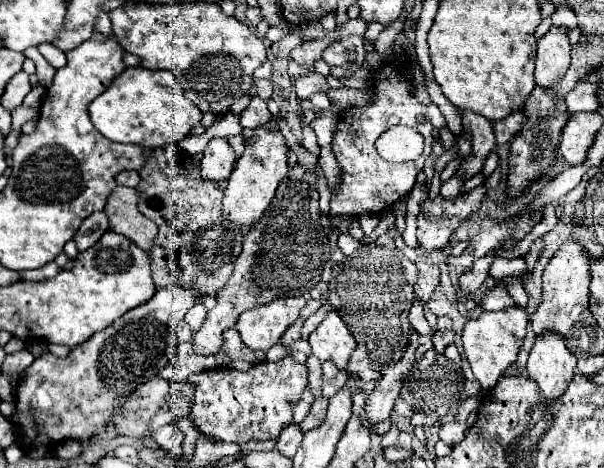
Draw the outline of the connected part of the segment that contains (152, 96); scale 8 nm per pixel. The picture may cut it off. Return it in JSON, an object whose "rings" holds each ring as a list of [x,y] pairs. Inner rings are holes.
{"rings":[[[138,66],[126,68],[114,78],[114,84],[94,98],[90,104],[90,118],[96,130],[112,142],[158,148],[188,136],[190,130],[200,124],[202,110],[184,98],[184,90],[170,70],[146,70]]]}

